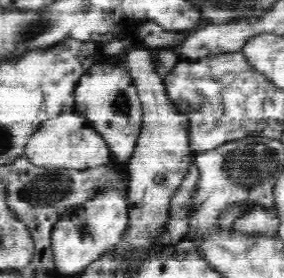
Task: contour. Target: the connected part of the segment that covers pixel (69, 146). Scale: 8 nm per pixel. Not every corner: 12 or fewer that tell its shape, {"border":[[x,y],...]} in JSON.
{"border":[[77,109],[60,111],[27,141],[41,168],[85,170],[114,161]]}

